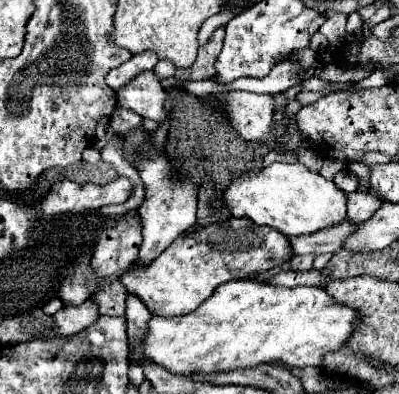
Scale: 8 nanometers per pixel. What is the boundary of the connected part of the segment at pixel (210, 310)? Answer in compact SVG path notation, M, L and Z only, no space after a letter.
M238 279L216 287L210 299L196 311L180 317L152 317L148 323L148 335L142 347L134 347L130 353L132 363L140 363L142 357L164 365L170 373L214 373L232 371L244 367L256 367L260 363L284 363L290 367L322 365L322 357L334 349L342 349L348 339L360 329L358 309L336 303L324 287L282 287L256 279Z

